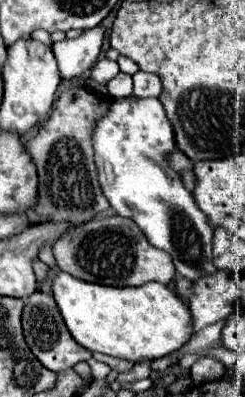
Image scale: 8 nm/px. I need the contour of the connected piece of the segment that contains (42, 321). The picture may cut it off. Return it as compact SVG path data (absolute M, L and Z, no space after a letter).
M33 292L23 308L21 314L21 324L23 324L23 336L27 346L31 348L31 352L35 354L35 358L49 368L51 372L61 372L61 370L69 370L73 368L77 362L87 362L91 360L91 352L85 352L85 348L81 348L73 336L69 336L69 330L65 328L65 322L61 318L61 312L53 300L51 294L43 294L43 292Z

